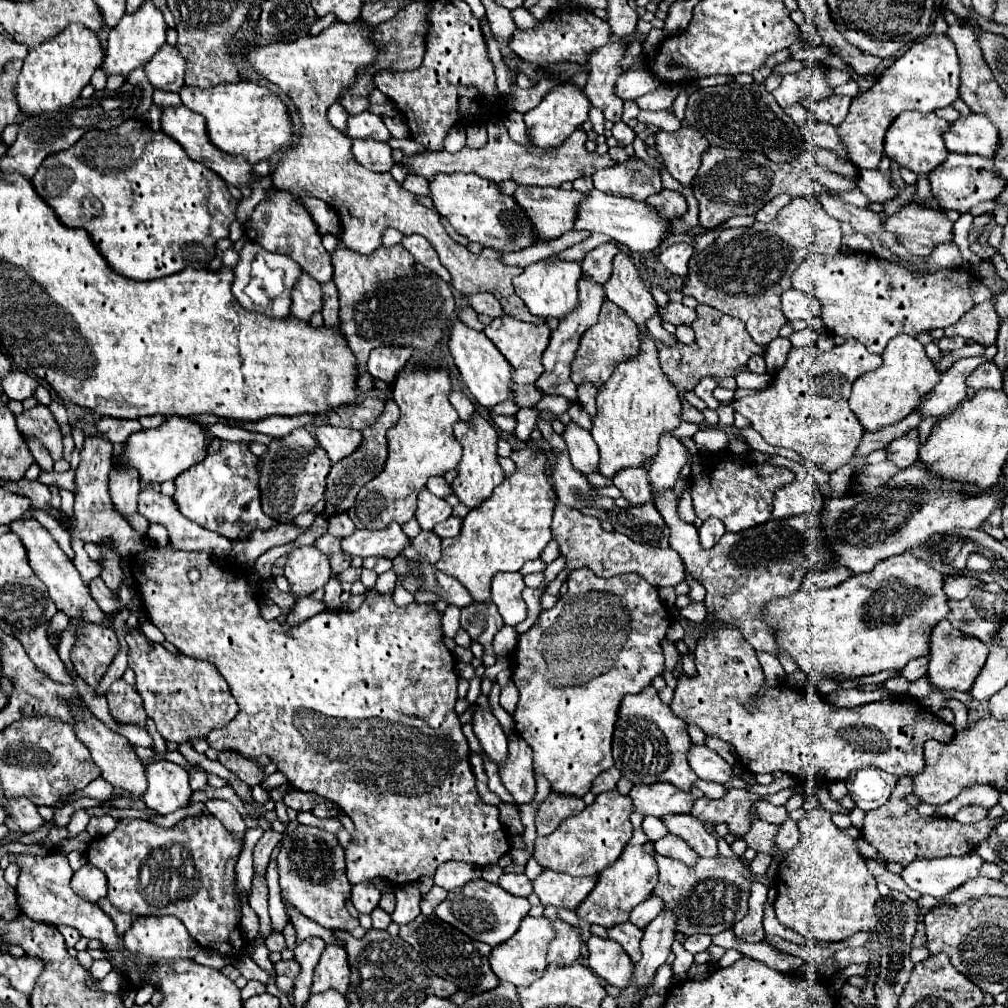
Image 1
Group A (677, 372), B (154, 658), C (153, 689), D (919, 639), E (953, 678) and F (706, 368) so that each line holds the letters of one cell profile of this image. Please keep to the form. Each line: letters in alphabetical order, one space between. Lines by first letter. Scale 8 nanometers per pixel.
A F
B C
D
E

